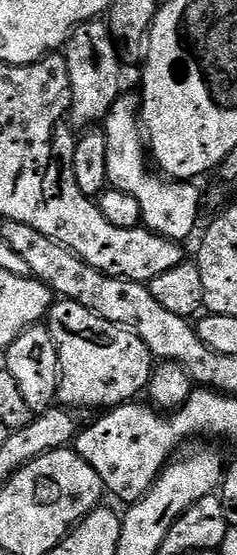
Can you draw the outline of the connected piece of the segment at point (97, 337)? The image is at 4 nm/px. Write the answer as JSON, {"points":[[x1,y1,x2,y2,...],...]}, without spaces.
{"points":[[65,299,55,300,48,314,48,328,56,343,56,351,60,359,58,375,58,401,71,410,98,409,109,411,117,406,135,400,138,392,142,393,150,382,150,374,156,368,156,358,148,351,144,339,140,339,132,330,124,325,108,323,108,319,100,319,88,307,80,307,80,303]]}

